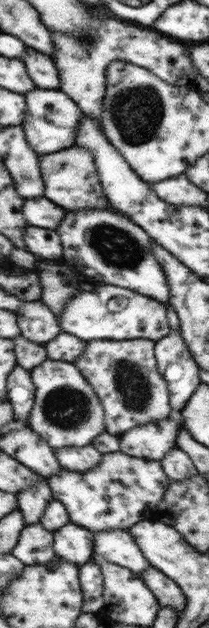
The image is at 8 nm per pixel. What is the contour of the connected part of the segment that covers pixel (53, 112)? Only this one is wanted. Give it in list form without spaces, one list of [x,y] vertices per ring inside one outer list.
[[[38,87],[33,92],[25,94],[25,98],[27,98],[28,116],[22,128],[27,144],[38,156],[75,147],[77,128],[84,115],[77,103],[59,90],[43,90]]]

